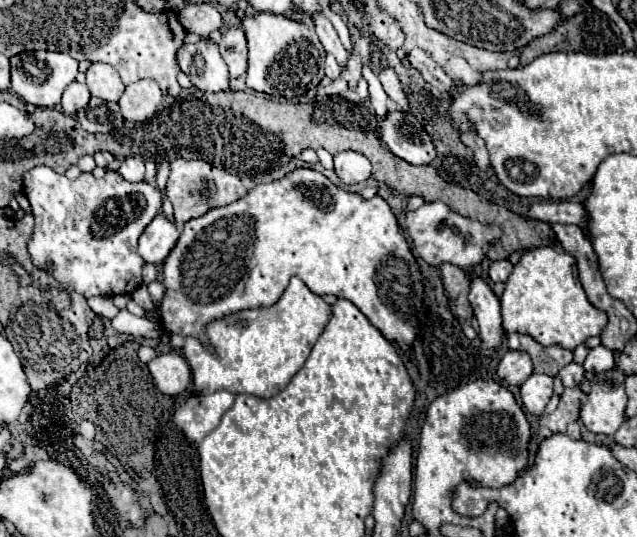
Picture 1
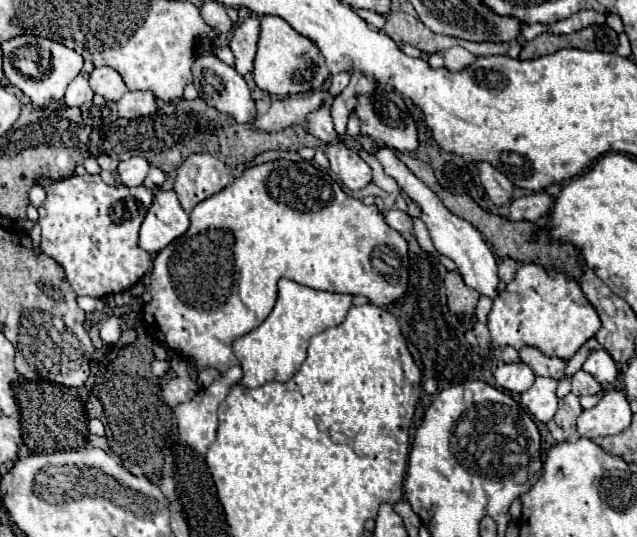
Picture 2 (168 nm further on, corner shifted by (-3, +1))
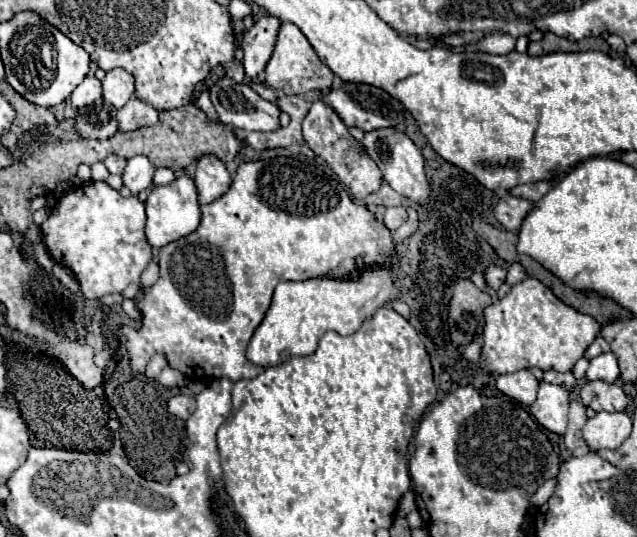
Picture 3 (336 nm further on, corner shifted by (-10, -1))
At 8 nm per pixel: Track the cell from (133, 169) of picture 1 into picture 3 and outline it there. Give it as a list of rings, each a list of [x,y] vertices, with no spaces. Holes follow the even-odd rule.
[[[134,156],[128,160],[122,178],[124,186],[132,194],[138,194],[152,186],[152,176],[154,176],[154,166],[150,164],[150,160],[146,156]]]

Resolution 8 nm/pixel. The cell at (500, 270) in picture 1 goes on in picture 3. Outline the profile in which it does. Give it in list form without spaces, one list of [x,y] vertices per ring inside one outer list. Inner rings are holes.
[[[512,264],[512,266],[508,268],[508,278],[506,278],[506,282],[508,282],[510,286],[522,282],[524,278],[526,278],[526,270],[522,268],[522,264]]]

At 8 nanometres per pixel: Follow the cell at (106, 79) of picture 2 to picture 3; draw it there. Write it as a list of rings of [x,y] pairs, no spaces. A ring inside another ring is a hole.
[[[114,68],[106,72],[102,86],[104,86],[104,102],[112,104],[114,108],[122,108],[134,94],[134,78],[124,68]]]

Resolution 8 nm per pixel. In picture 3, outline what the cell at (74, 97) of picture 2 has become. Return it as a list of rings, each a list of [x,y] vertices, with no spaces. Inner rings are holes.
[[[90,74],[72,92],[72,106],[82,108],[82,106],[88,106],[88,104],[92,104],[94,100],[100,100],[100,98],[102,98],[102,84],[96,76]]]

